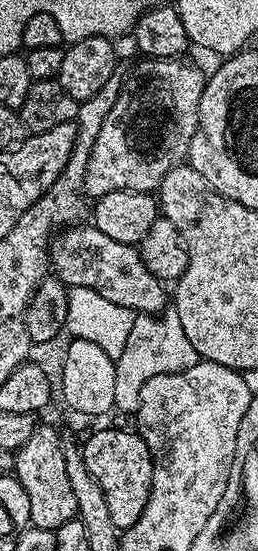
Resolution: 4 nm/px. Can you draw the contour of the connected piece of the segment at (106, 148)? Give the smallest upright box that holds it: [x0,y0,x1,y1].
[84,57,206,199]

